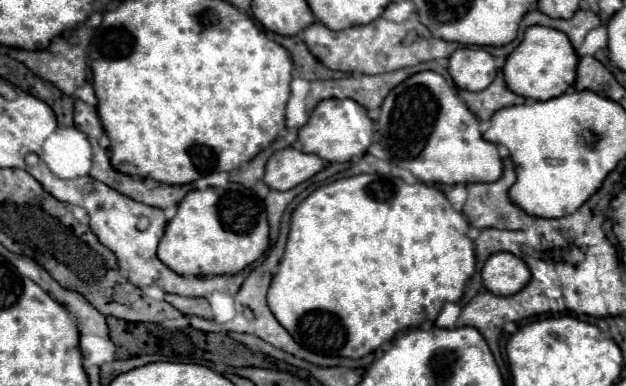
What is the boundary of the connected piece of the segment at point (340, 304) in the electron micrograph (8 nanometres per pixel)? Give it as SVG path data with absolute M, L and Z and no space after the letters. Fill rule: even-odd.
M382 175L338 179L310 193L292 213L286 251L268 289L268 307L280 325L292 333L294 341L308 351L360 359L390 341L400 329L434 321L444 303L460 301L476 263L474 245L466 231L466 217L452 209L436 187L426 183L410 185L398 177L390 179ZM320 225L336 225L336 229L344 229L344 225L368 225L368 229L352 229L340 241L328 237L328 245L320 245Z

